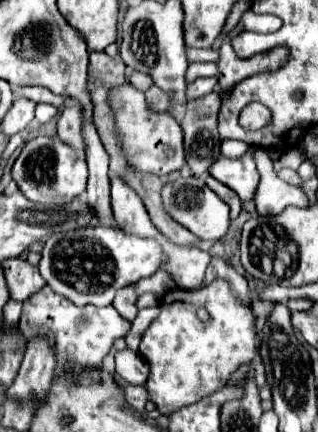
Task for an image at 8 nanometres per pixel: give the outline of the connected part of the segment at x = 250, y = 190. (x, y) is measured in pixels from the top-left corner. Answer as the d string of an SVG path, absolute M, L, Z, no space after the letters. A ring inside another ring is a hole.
M247 151L241 159L217 159L217 163L211 165L209 173L223 185L231 187L241 197L241 201L251 201L259 185L259 171L255 167L251 151Z

